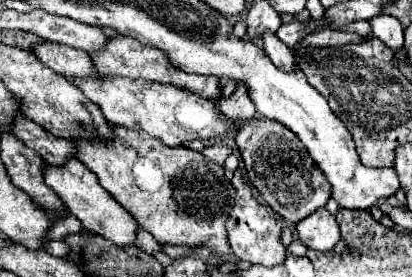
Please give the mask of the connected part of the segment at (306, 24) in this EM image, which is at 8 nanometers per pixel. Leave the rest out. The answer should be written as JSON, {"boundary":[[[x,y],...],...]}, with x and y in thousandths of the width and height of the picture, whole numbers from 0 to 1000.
{"boundary":[[[709,72],[704,87],[684,87],[680,108],[670,116],[670,130],[699,159],[699,173],[723,166],[743,130],[752,130],[762,116],[762,72]]]}

